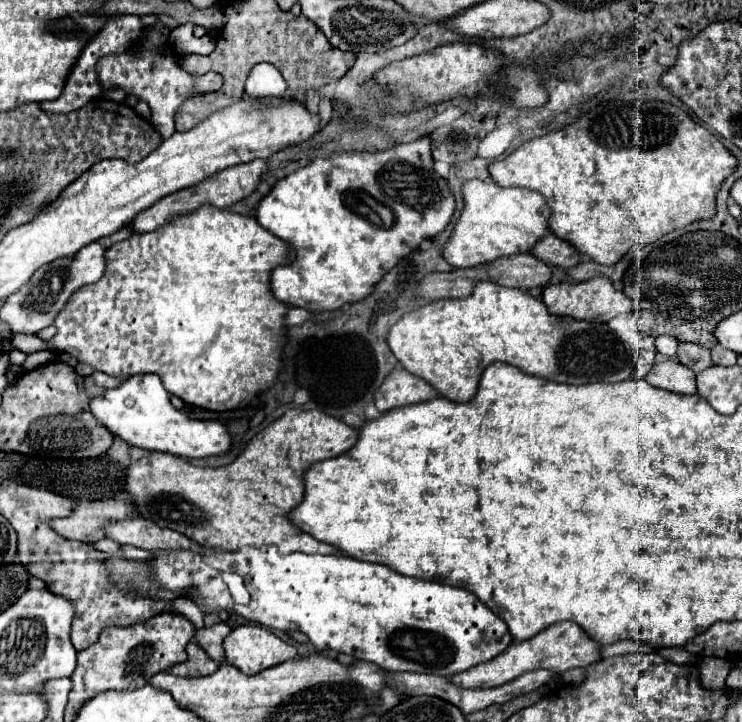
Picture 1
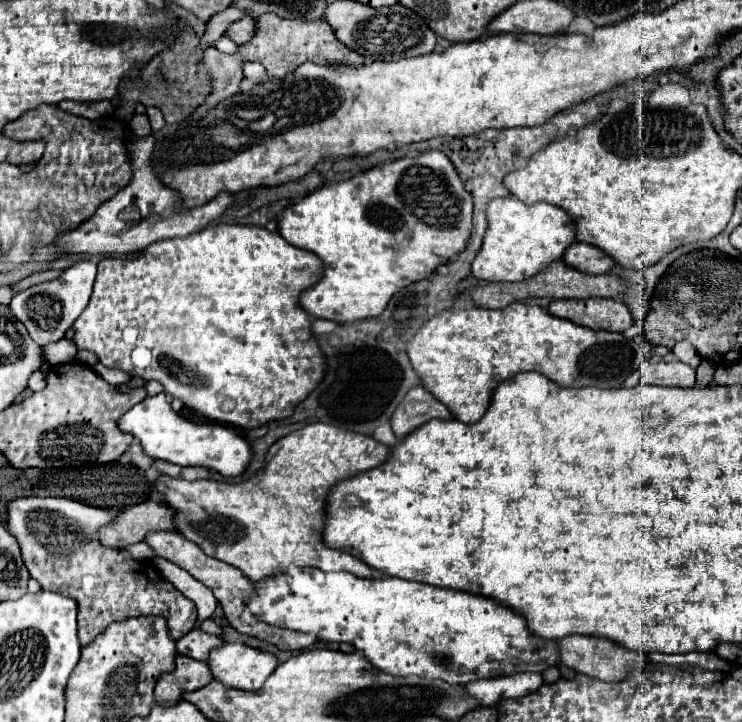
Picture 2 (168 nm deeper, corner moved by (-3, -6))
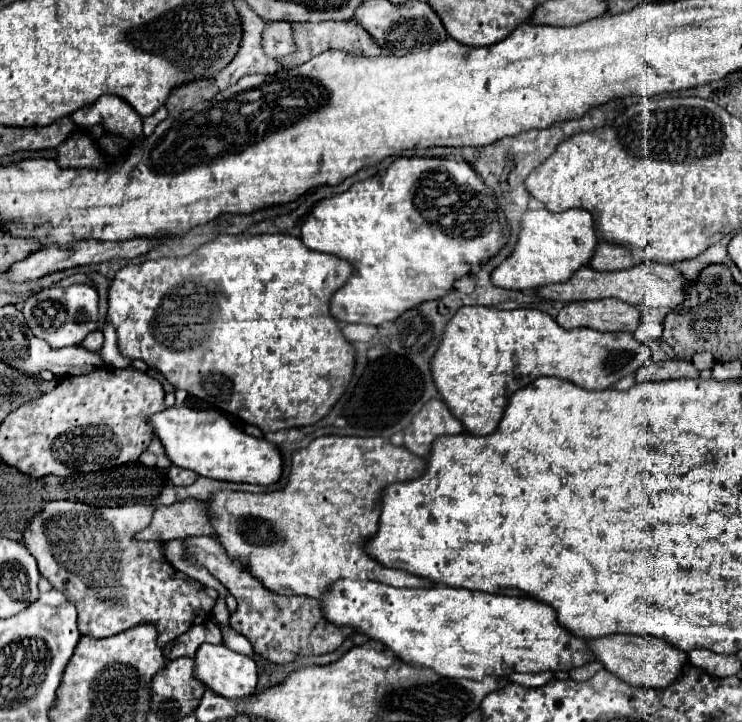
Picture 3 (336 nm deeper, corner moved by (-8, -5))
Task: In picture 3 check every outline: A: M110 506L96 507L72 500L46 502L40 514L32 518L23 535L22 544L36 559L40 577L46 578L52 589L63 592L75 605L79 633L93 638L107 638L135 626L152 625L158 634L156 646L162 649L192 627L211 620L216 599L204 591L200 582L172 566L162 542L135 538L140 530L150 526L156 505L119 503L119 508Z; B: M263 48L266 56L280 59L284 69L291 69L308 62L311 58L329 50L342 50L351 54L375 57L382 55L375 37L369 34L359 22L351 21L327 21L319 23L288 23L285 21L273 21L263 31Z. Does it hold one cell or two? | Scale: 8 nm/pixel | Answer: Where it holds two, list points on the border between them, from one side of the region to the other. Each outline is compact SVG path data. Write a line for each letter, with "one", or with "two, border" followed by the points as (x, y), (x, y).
A: one
B: two, border (292, 23), (295, 50), (279, 58)

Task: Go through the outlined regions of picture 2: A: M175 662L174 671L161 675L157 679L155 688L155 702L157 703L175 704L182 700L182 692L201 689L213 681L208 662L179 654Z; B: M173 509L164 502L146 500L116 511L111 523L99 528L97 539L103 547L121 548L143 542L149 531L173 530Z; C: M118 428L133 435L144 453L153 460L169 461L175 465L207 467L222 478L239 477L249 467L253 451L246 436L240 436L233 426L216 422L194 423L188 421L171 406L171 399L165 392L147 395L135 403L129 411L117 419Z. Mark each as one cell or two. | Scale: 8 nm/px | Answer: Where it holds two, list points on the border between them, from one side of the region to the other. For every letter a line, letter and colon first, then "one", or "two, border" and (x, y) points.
A: one
B: one
C: one

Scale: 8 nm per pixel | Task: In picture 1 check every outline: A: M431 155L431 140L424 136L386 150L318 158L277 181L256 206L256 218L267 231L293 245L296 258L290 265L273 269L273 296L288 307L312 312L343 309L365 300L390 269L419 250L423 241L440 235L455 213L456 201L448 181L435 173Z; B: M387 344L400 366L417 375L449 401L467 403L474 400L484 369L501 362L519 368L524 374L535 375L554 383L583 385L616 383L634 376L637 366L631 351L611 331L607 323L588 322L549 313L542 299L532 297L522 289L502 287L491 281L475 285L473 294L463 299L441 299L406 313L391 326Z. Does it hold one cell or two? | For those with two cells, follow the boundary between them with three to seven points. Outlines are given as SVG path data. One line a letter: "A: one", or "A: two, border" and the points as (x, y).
A: one
B: one

